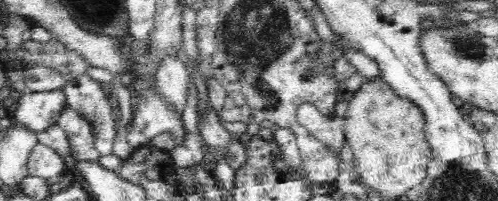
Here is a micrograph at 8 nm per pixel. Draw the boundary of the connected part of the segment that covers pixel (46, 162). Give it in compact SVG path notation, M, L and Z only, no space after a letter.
M39 142L34 146L28 158L28 176L46 181L61 176L64 169L64 161L54 150Z

